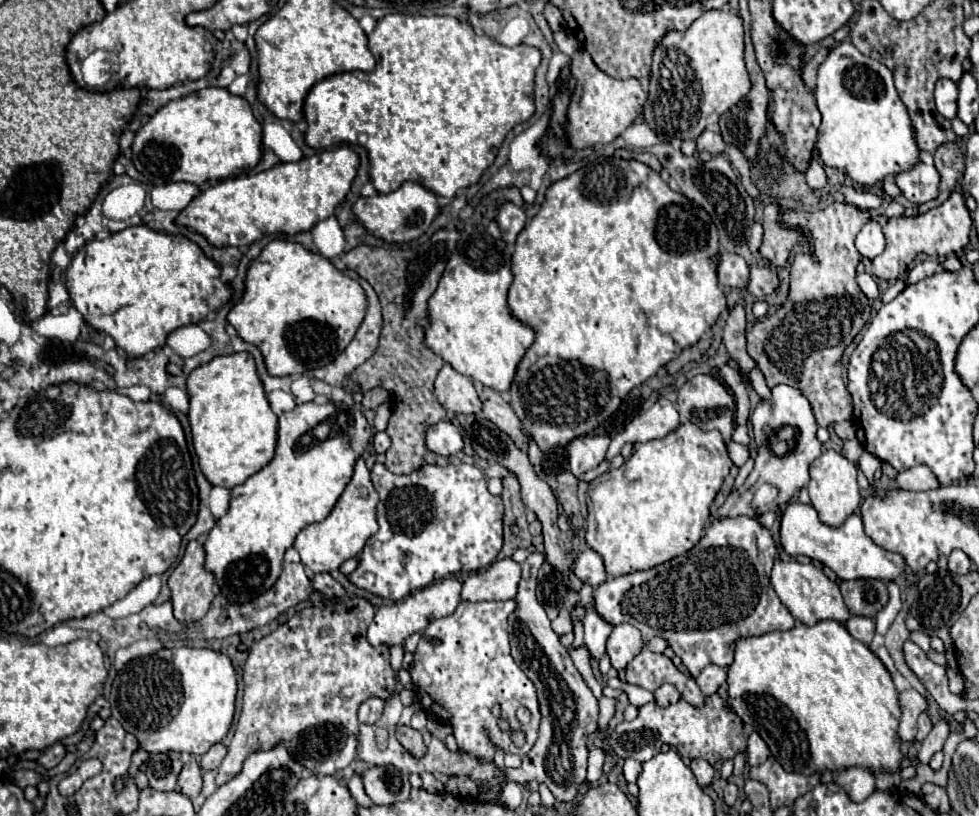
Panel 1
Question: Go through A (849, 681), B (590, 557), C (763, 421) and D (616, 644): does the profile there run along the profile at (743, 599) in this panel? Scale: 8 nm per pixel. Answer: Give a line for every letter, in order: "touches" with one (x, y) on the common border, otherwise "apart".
A: touches (754, 636)
B: touches (601, 583)
C: touches (733, 517)
D: touches (633, 626)

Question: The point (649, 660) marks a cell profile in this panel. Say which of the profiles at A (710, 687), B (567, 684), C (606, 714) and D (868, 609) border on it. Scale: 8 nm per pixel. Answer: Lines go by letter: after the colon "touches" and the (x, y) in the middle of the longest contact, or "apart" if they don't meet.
A: touches (699, 688)
B: apart
C: apart
D: apart

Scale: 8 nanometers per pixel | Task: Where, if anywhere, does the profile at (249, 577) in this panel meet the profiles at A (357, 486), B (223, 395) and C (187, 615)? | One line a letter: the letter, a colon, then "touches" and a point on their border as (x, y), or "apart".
A: touches (333, 505)
B: touches (267, 463)
C: touches (208, 570)

